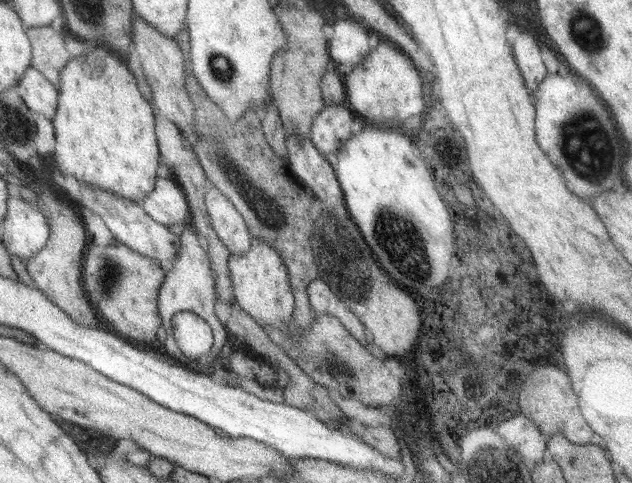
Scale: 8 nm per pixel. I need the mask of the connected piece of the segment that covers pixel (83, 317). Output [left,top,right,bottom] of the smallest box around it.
[27,182,103,328]

